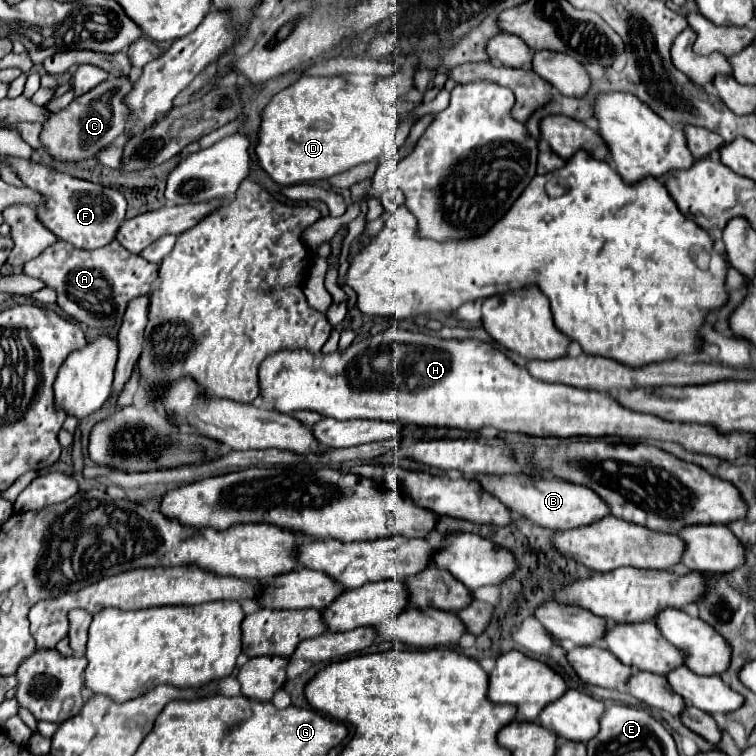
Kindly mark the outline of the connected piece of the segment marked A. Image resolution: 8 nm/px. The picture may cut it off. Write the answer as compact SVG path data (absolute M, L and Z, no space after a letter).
M117 239L111 241L109 245L105 245L101 249L93 249L93 251L83 251L83 249L77 249L77 247L69 245L67 241L57 241L55 245L47 247L39 257L29 261L23 271L25 271L25 275L41 279L41 281L47 283L47 287L55 289L59 307L71 319L75 319L77 323L85 323L85 325L89 325L93 329L99 329L99 331L113 331L121 323L129 301L133 297L147 295L153 289L153 285L157 283L157 265L145 261L141 255L129 253L127 249L123 249L119 245Z

